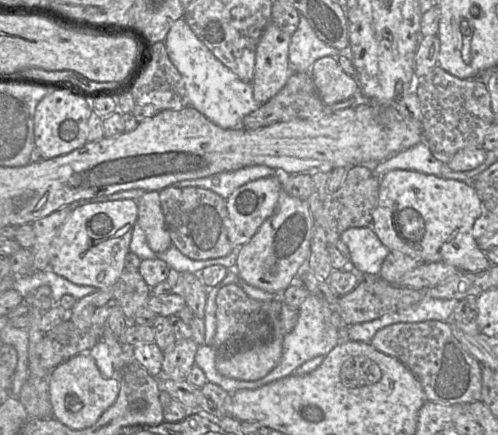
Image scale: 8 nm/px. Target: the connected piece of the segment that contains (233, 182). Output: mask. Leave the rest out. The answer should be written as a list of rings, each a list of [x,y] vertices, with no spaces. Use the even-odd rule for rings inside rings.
[[[251,165],[233,171],[225,171],[210,176],[182,180],[172,186],[177,188],[199,187],[211,190],[227,198],[235,189],[242,185],[264,177],[272,176],[276,170],[265,165]]]

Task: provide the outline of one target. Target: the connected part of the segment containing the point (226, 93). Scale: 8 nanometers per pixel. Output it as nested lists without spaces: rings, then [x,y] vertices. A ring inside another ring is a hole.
[[[182,17],[176,20],[164,40],[168,56],[182,75],[189,106],[224,129],[242,128],[243,118],[259,104],[253,97],[251,82],[242,81],[203,44]]]

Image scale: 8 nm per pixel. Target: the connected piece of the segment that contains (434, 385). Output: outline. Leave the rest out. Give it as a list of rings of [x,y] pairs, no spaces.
[[[429,320],[388,325],[380,329],[370,343],[378,351],[399,360],[413,373],[427,401],[453,405],[480,400],[482,365],[455,338],[448,321]]]

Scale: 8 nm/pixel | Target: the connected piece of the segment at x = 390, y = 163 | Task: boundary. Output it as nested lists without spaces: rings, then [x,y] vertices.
[[[424,141],[379,163],[373,173],[379,179],[391,170],[412,170],[436,176],[449,171],[446,163],[441,162],[430,151]]]

